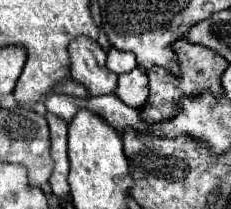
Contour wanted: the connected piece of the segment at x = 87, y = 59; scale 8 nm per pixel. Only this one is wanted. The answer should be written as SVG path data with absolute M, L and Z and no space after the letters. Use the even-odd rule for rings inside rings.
M85 36L75 38L69 44L69 54L71 54L71 78L83 84L89 96L103 96L115 92L119 76L107 70L105 66L107 54L95 40Z

